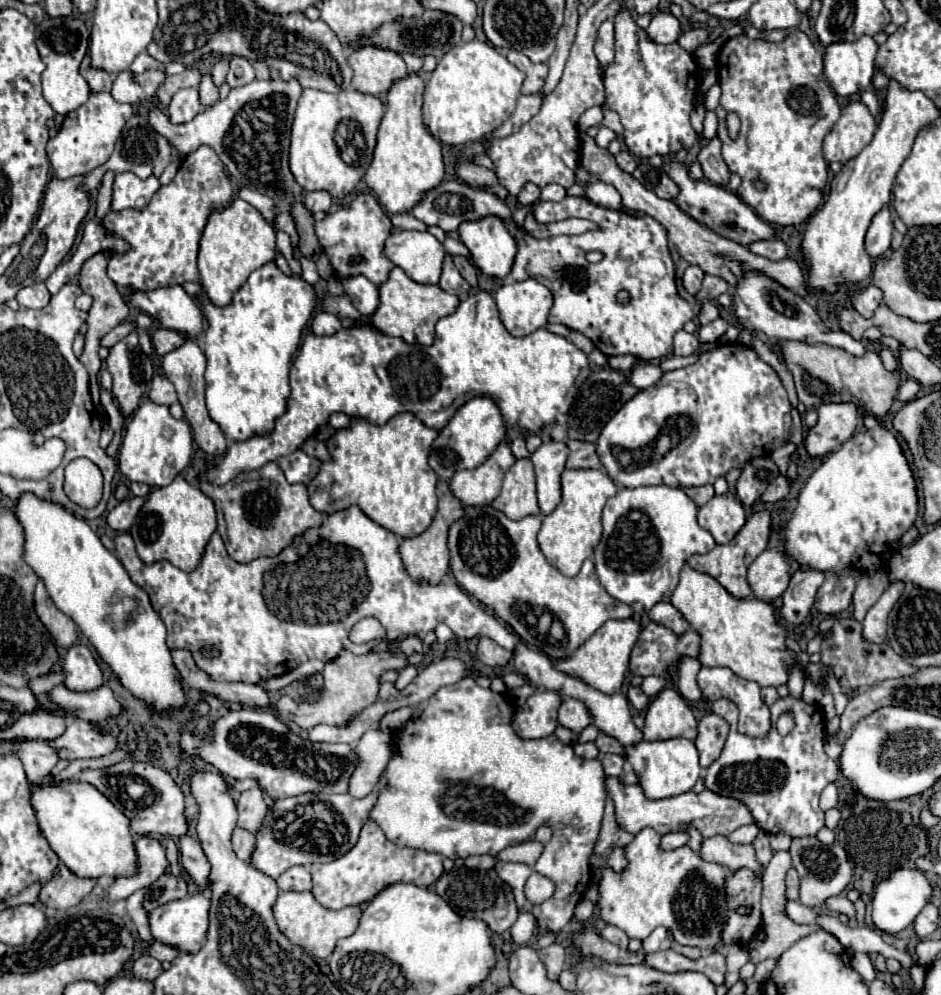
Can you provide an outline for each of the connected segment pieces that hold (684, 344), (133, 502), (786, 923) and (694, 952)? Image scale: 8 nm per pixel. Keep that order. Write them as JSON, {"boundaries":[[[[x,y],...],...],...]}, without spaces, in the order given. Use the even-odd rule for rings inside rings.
{"boundaries":[[[[678,331],[674,335],[674,355],[692,355],[698,349],[698,345],[700,345],[700,341],[692,333]]],[[[132,497],[132,499],[124,499],[120,501],[106,517],[108,525],[114,529],[114,531],[128,531],[130,525],[134,523],[136,519],[136,513],[138,509],[142,507],[144,499],[142,497]]],[[[776,851],[774,857],[770,859],[768,863],[768,873],[764,875],[764,903],[762,903],[762,915],[764,915],[764,931],[766,931],[766,941],[762,945],[756,945],[752,951],[750,951],[750,961],[754,965],[758,965],[760,961],[768,959],[768,957],[776,957],[776,955],[782,955],[786,949],[790,949],[796,941],[800,941],[802,937],[808,937],[816,931],[820,931],[822,927],[820,925],[812,925],[812,929],[808,927],[800,927],[796,925],[784,911],[786,907],[786,871],[788,867],[792,867],[790,863],[790,853],[788,851]]],[[[668,931],[668,941],[670,941],[670,947],[672,947],[674,951],[678,951],[678,953],[690,957],[690,959],[698,959],[700,953],[702,953],[698,947],[688,947],[688,945],[680,945],[680,943],[676,943],[674,937],[672,937],[672,931]]]]}

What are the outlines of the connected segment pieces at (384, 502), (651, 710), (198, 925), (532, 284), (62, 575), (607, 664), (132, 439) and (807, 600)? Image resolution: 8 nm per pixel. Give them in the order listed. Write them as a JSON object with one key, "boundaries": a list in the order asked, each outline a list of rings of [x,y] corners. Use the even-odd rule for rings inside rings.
{"boundaries":[[[[412,413],[394,415],[384,425],[372,425],[362,417],[352,417],[350,425],[344,429],[336,429],[336,433],[326,441],[330,461],[322,461],[316,477],[308,483],[310,503],[322,511],[332,513],[350,505],[358,505],[372,521],[382,525],[384,529],[400,535],[412,537],[428,527],[432,515],[436,513],[436,473],[428,467],[428,451],[432,441],[438,437],[438,431],[426,427]]],[[[662,689],[648,705],[642,733],[648,741],[672,737],[686,737],[694,741],[698,735],[698,721],[678,691]]],[[[204,893],[184,897],[156,907],[148,915],[148,925],[156,941],[178,945],[182,951],[198,951],[208,929],[210,899]]],[[[536,279],[514,281],[500,287],[496,305],[506,331],[514,337],[524,337],[546,325],[552,293]]],[[[22,493],[16,499],[12,513],[24,527],[24,561],[46,583],[46,591],[52,595],[56,607],[60,607],[60,611],[72,617],[72,621],[96,647],[100,657],[118,675],[120,683],[128,687],[136,697],[144,699],[158,713],[164,713],[170,707],[182,707],[184,693],[178,671],[172,665],[170,649],[166,645],[166,627],[164,623],[160,623],[160,617],[152,609],[148,593],[130,579],[120,559],[102,545],[98,535],[90,529],[84,519],[74,517],[54,501],[40,499],[34,493]],[[116,591],[120,593],[120,599],[112,599]]],[[[632,615],[628,619],[610,619],[586,643],[582,643],[570,657],[556,661],[554,669],[578,675],[588,685],[592,685],[594,689],[598,689],[602,693],[608,693],[608,695],[616,693],[624,683],[624,673],[628,669],[630,651],[636,643],[640,631],[642,631],[642,617],[640,615]]],[[[144,401],[132,413],[124,429],[124,441],[118,453],[118,469],[130,479],[148,483],[150,487],[166,487],[174,477],[190,463],[192,455],[192,431],[182,419],[174,419],[166,405]]],[[[798,569],[792,573],[790,585],[784,591],[782,607],[778,609],[788,625],[798,625],[810,613],[816,591],[824,583],[824,573],[816,569]]]]}

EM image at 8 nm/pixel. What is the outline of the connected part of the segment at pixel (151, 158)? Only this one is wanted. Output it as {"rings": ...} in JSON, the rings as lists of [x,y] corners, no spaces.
{"rings":[[[134,113],[134,115],[126,121],[126,125],[124,125],[124,129],[122,129],[122,133],[120,133],[120,137],[118,137],[118,141],[116,141],[116,149],[114,149],[112,157],[110,157],[102,167],[94,169],[94,171],[88,175],[88,179],[86,179],[86,183],[84,183],[84,189],[96,189],[96,187],[100,185],[102,175],[104,175],[106,171],[110,171],[110,169],[112,169],[114,173],[132,171],[132,173],[136,173],[140,179],[146,179],[148,175],[160,177],[160,173],[168,167],[170,159],[172,159],[172,145],[168,143],[168,139],[162,137],[162,135],[146,121],[146,117],[142,117],[142,113]]]}

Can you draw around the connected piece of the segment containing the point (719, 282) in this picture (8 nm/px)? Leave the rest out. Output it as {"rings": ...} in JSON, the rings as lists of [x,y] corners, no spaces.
{"rings":[[[706,275],[704,283],[702,283],[702,291],[699,291],[695,298],[698,301],[716,299],[718,295],[722,295],[726,291],[728,291],[728,283],[724,279],[714,277],[714,275]]]}

